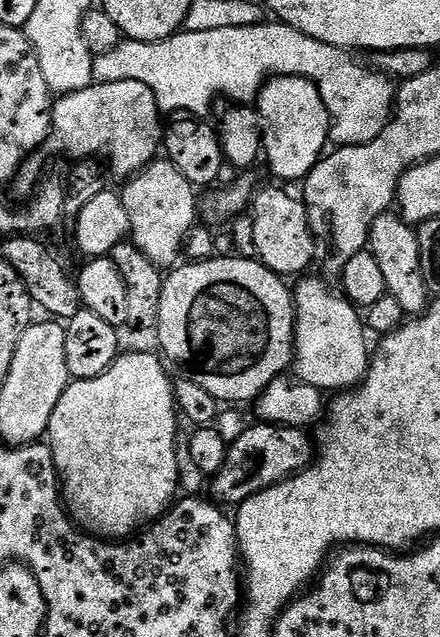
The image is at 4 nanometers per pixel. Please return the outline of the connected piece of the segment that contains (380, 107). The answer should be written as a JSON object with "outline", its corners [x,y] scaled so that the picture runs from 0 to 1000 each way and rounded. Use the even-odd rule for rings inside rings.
{"outline":[[[602,33],[543,46],[470,46],[470,52],[414,46],[386,61],[350,68],[277,60],[261,77],[209,94],[211,127],[325,127],[352,146],[368,176],[466,184],[500,149],[532,155],[532,163],[566,165],[623,113],[677,118],[682,124],[705,124],[725,140],[734,165],[748,174],[748,217],[766,231],[852,221],[898,174],[895,126],[845,104],[827,105],[802,88],[809,85],[786,75],[743,71],[643,35],[620,36]]]}

